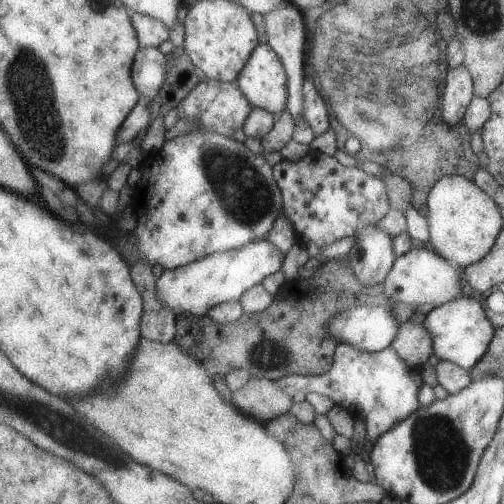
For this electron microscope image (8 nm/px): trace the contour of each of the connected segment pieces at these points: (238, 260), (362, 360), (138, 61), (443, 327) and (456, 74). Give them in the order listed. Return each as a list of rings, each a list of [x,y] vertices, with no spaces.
[[[268,240],[249,242],[241,249],[212,253],[190,264],[165,269],[157,278],[156,294],[176,316],[185,314],[187,317],[205,317],[211,308],[219,304],[240,301],[240,297],[249,288],[281,270],[284,257]]]
[[[346,343],[336,345],[333,365],[326,374],[286,375],[276,382],[291,397],[300,391],[328,396],[336,405],[348,409],[356,420],[364,420],[367,438],[373,445],[395,424],[418,410],[418,392],[424,384],[421,369],[406,364],[392,347],[372,353]]]
[[[140,47],[134,62],[134,81],[139,94],[151,101],[166,80],[168,65],[166,55],[158,47]]]
[[[465,295],[439,307],[427,309],[422,324],[431,336],[433,353],[441,361],[453,362],[469,371],[485,355],[493,339],[495,328],[488,320],[484,309],[479,297],[468,298]]]
[[[463,64],[446,70],[442,120],[450,127],[462,123],[474,96],[473,78]]]

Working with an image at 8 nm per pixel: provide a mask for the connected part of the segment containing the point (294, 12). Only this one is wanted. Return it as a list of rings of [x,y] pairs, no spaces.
[[[288,5],[281,9],[274,9],[265,15],[265,25],[267,28],[267,43],[274,49],[279,56],[282,66],[284,66],[287,74],[287,111],[296,117],[303,116],[305,111],[303,95],[303,86],[306,77],[306,69],[304,68],[306,23],[302,11],[294,5]]]

